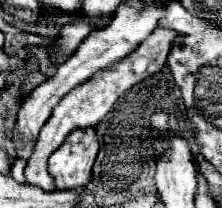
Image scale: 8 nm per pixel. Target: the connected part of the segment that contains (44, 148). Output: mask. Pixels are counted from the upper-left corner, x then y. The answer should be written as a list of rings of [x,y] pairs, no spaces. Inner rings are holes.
[[[156,28],[130,56],[126,56],[126,60],[120,60],[116,66],[104,70],[104,72],[98,72],[98,76],[92,76],[90,80],[86,80],[86,84],[78,84],[78,88],[70,90],[60,102],[58,106],[54,108],[52,116],[50,116],[50,122],[44,124],[40,136],[38,136],[38,142],[36,142],[36,148],[26,164],[26,182],[28,184],[34,184],[38,188],[42,188],[44,192],[54,192],[54,176],[50,176],[48,172],[48,158],[50,154],[66,140],[66,136],[76,130],[76,128],[88,128],[88,126],[96,126],[114,106],[114,102],[124,94],[128,92],[132,86],[140,84],[142,80],[146,80],[148,76],[156,74],[162,70],[162,66],[166,64],[166,56],[170,52],[170,46],[172,46],[172,40],[174,40],[176,32],[174,30],[168,30],[168,28]]]

